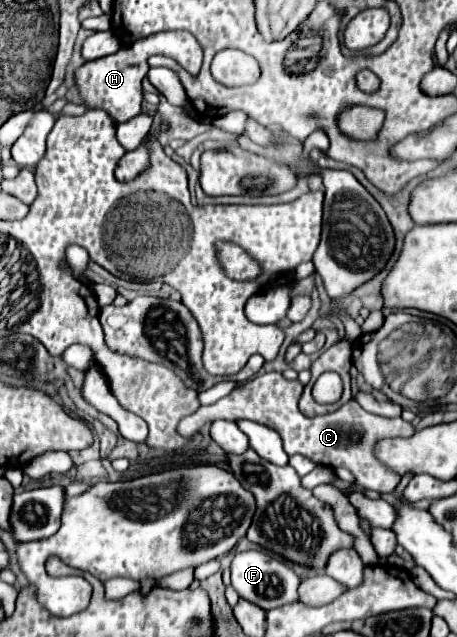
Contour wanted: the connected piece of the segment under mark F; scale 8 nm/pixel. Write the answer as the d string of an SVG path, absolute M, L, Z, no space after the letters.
M243 551L243 553L237 553L233 557L233 563L231 563L231 585L235 587L235 591L259 605L259 607L281 607L281 605L287 605L287 603L295 603L299 601L299 583L301 579L297 577L297 573L291 569L291 565L287 561L283 561L281 557L271 557L267 553L261 553L261 551Z

